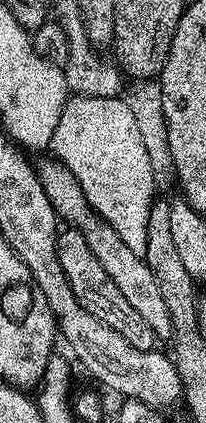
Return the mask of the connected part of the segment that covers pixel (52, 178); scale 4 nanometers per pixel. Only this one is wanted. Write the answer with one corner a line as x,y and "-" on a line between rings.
58,161
50,162
43,168
40,166
37,174
43,188
47,190
47,196
56,215
64,224
70,225
74,230
82,233
93,257
97,257
97,261
101,261
101,269
105,269
105,273
109,273
109,277
117,285
117,289
121,289
121,297
125,297
125,301
129,301
129,305
139,314
140,319
149,325
149,329
153,329
156,340
170,340
172,331
169,308
161,298
161,288
157,286
157,277
153,277
146,258
133,253
133,249
129,249
129,245
125,245
125,241
121,241
119,234
91,210
91,203
85,197
81,185
75,180
75,175
71,170

